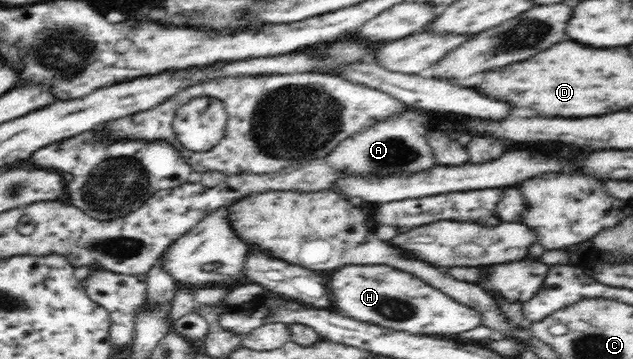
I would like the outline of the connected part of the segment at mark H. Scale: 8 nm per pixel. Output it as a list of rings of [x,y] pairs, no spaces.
[[[342,266],[330,276],[330,292],[334,304],[344,310],[346,316],[410,334],[452,336],[481,325],[477,310],[454,301],[441,290],[418,280],[416,275],[392,266]]]

